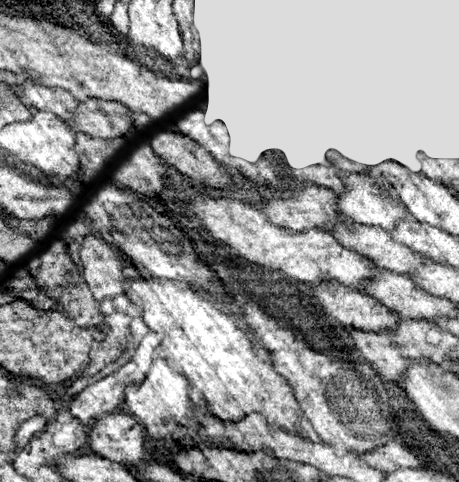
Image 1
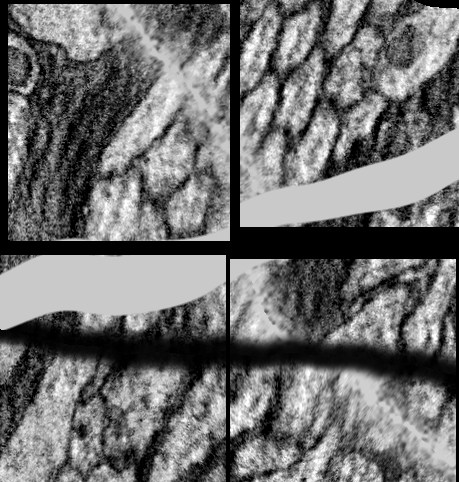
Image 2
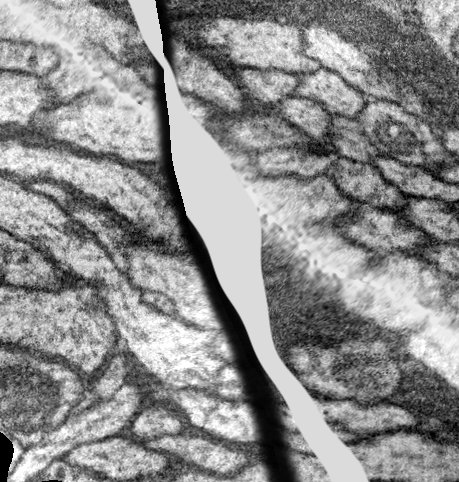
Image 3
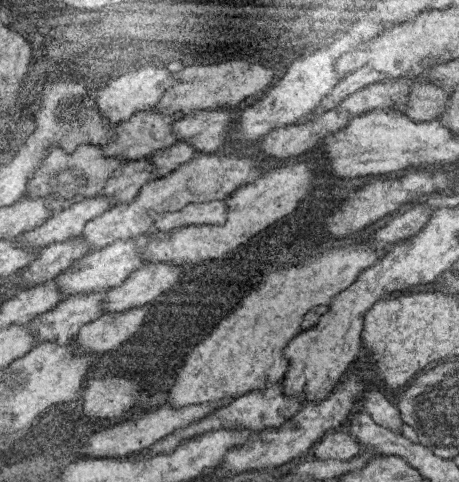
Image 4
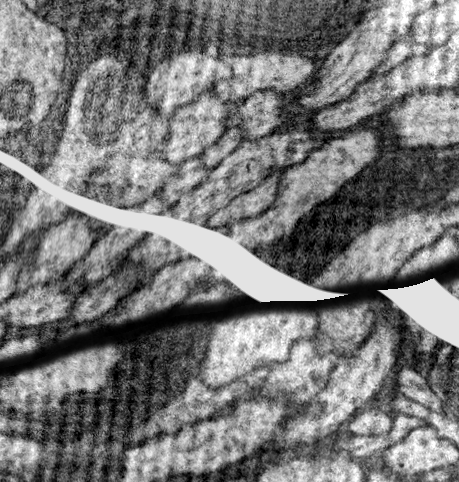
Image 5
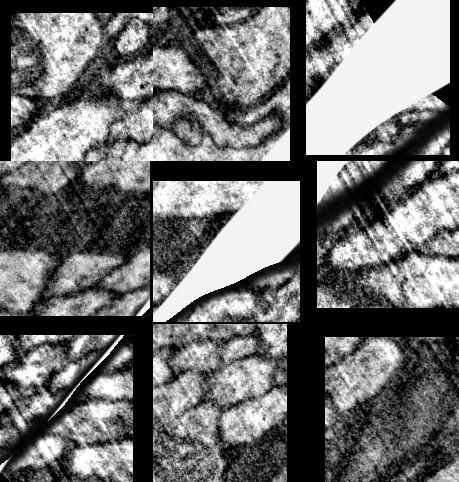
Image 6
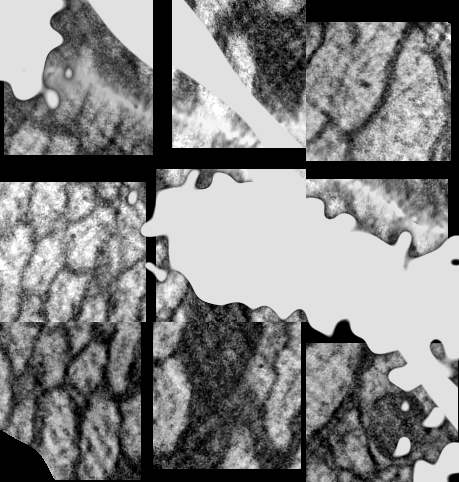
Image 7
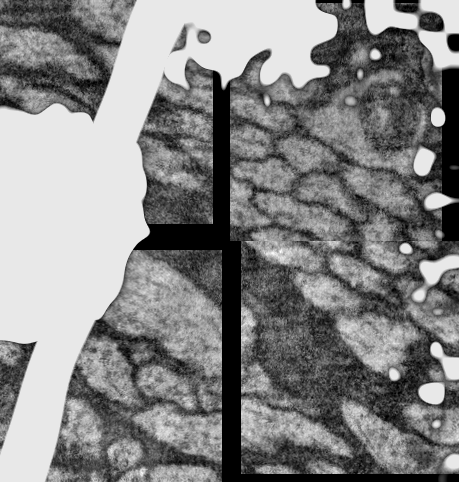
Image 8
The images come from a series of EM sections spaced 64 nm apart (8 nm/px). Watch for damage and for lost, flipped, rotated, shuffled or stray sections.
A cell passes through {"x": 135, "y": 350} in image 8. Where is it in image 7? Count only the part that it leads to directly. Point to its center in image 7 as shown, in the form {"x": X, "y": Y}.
{"x": 337, "y": 207}

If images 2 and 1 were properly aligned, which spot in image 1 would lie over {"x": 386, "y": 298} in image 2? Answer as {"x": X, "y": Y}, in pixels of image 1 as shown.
{"x": 281, "y": 391}

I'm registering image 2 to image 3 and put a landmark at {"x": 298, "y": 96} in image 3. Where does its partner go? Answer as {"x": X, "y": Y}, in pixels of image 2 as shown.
{"x": 158, "y": 218}

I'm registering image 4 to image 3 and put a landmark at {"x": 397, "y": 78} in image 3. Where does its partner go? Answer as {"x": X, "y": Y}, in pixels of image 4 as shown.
{"x": 53, "y": 125}

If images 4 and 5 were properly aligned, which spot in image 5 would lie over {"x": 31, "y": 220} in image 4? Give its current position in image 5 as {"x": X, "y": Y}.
{"x": 57, "y": 267}

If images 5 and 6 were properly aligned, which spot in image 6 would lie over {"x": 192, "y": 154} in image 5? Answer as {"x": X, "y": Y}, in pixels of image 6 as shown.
{"x": 207, "y": 375}

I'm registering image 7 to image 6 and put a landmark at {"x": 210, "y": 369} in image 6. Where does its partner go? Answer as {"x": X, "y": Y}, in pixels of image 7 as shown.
{"x": 60, "y": 247}

